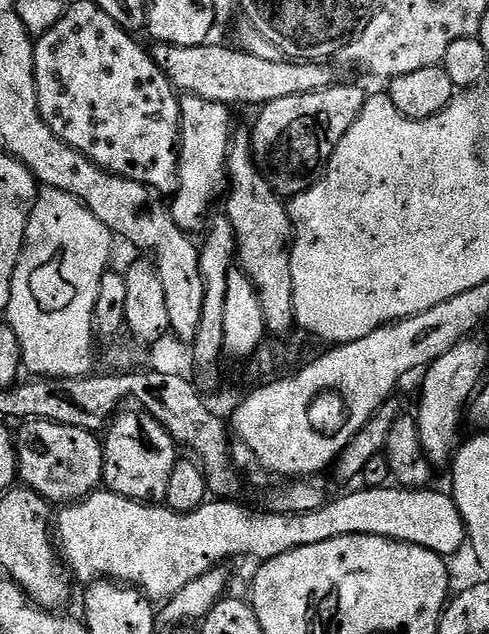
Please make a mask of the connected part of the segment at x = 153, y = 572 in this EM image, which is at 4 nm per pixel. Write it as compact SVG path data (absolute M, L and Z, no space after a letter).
M360 487L354 493L345 493L342 497L334 496L325 502L323 507L319 507L315 511L303 511L302 513L271 513L262 511L262 513L252 513L249 509L244 509L238 502L233 499L209 499L204 505L201 505L195 511L190 513L177 513L175 510L166 507L161 503L142 503L132 501L126 497L120 497L108 491L98 491L91 493L81 501L74 501L62 508L61 513L55 517L55 544L61 554L62 562L67 566L70 574L78 582L92 583L100 581L102 578L118 583L124 583L130 587L136 587L150 599L168 599L173 597L179 591L183 591L183 587L187 587L187 583L191 583L195 579L199 579L199 575L203 575L207 571L218 568L228 557L254 557L254 562L260 563L270 561L279 555L287 555L287 551L295 551L299 547L311 547L311 543L327 543L327 539L339 539L343 535L375 535L376 537L389 537L392 541L402 541L403 543L411 543L415 547L427 547L427 551L435 551L443 558L452 558L452 553L457 553L467 545L467 534L465 524L461 518L461 512L457 510L457 504L453 502L452 496L448 492L436 493L433 487L424 489L406 489L404 487L382 487L380 489L370 489L368 487Z

